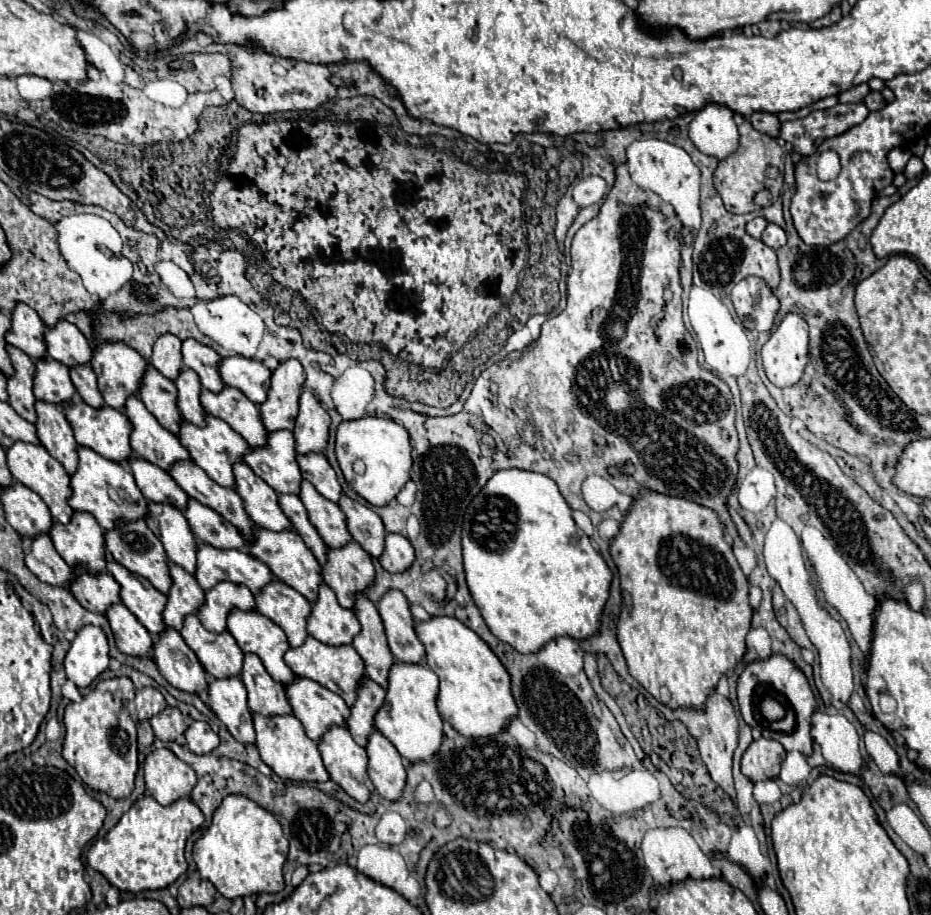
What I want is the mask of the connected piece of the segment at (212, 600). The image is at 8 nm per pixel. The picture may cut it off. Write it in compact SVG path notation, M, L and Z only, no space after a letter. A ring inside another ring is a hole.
M219 582L209 592L205 592L205 604L199 608L197 618L207 630L219 634L227 630L227 616L235 608L243 612L255 612L255 596L243 584Z

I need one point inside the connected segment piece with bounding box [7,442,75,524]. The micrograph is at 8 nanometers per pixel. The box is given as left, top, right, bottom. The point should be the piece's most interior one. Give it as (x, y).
(31, 465)

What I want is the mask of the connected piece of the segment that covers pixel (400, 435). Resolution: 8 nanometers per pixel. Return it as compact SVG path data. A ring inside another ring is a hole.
M363 416L359 420L343 420L337 430L335 454L349 486L373 506L387 506L391 500L397 498L401 488L411 478L409 472L413 466L413 458L411 458L409 434L403 426L387 418ZM357 458L361 458L367 466L367 472L363 476L357 476L351 468Z

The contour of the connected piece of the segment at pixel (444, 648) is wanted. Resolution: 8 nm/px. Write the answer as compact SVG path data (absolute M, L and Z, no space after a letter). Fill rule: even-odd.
M435 616L427 622L417 622L415 632L427 650L425 662L439 676L437 708L439 708L441 718L445 722L449 722L463 736L487 738L487 736L495 736L495 734L505 732L509 722L513 718L517 718L519 708L517 708L517 702L515 702L513 692L511 692L511 676L509 676L507 668L501 664L501 660L495 656L495 652L471 628L467 628L457 618Z

